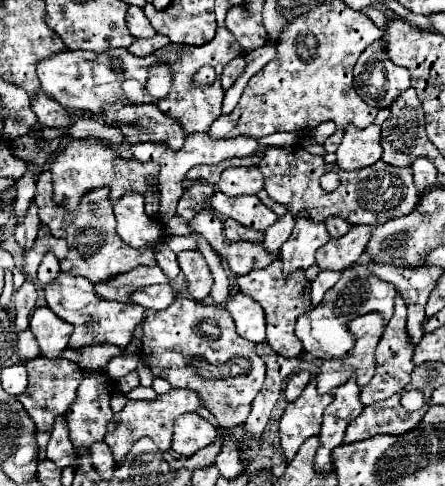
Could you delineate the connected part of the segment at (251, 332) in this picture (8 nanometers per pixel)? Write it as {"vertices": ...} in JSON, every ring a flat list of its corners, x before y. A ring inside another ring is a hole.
{"vertices":[[243,293,229,295,227,307,225,307,237,325,237,333,251,343,263,343,265,341,265,313,259,303,255,303,251,297]]}

